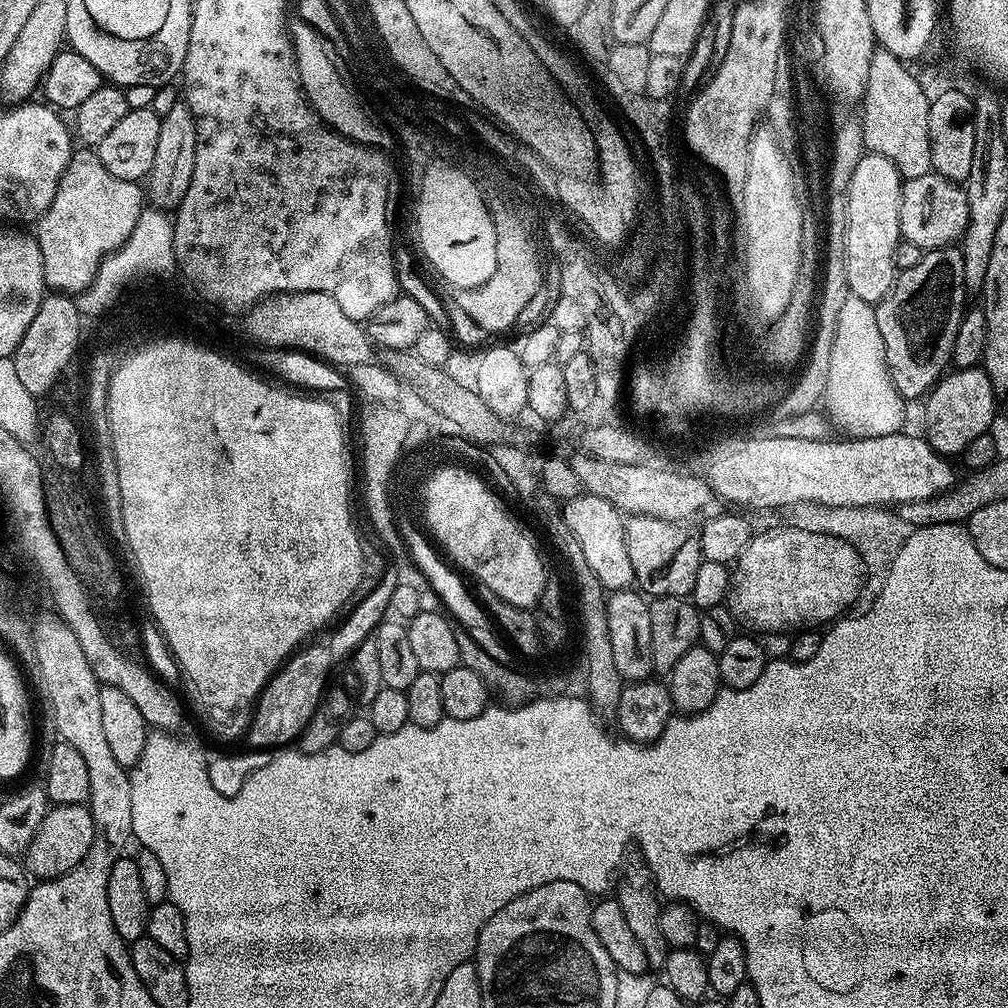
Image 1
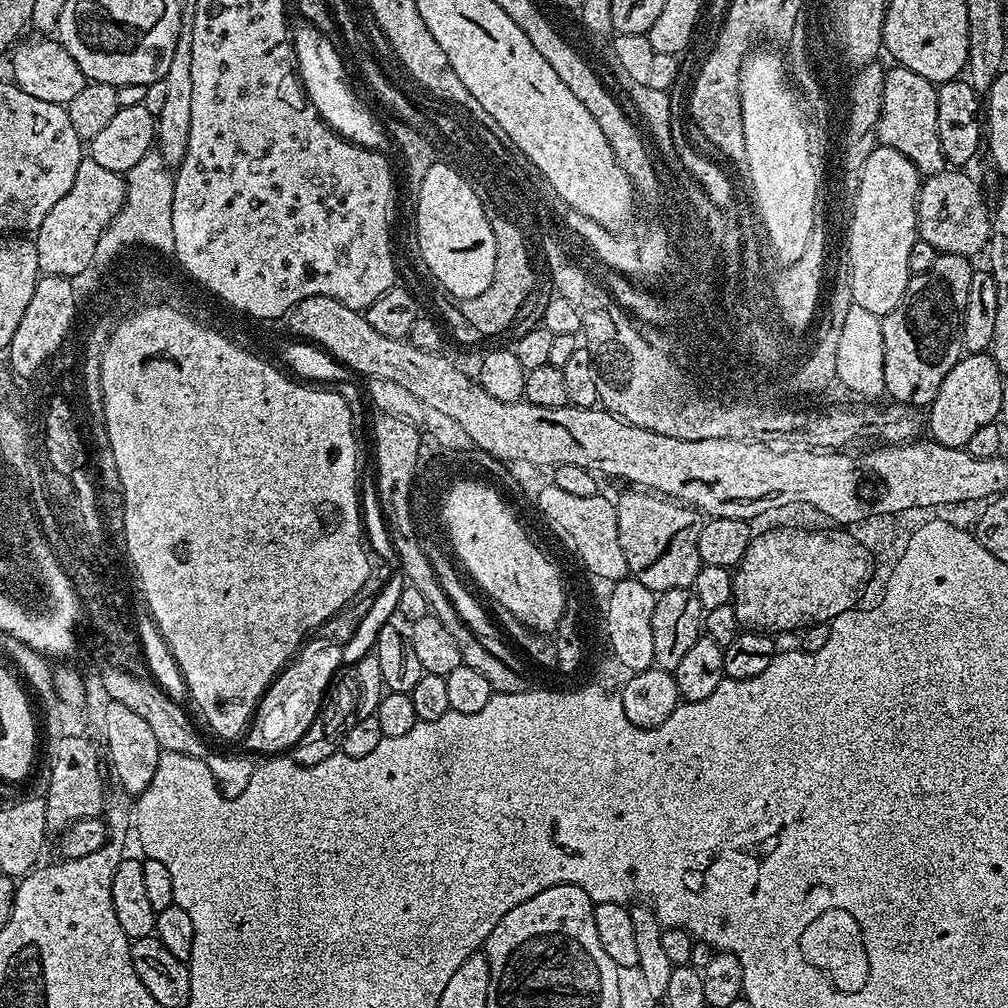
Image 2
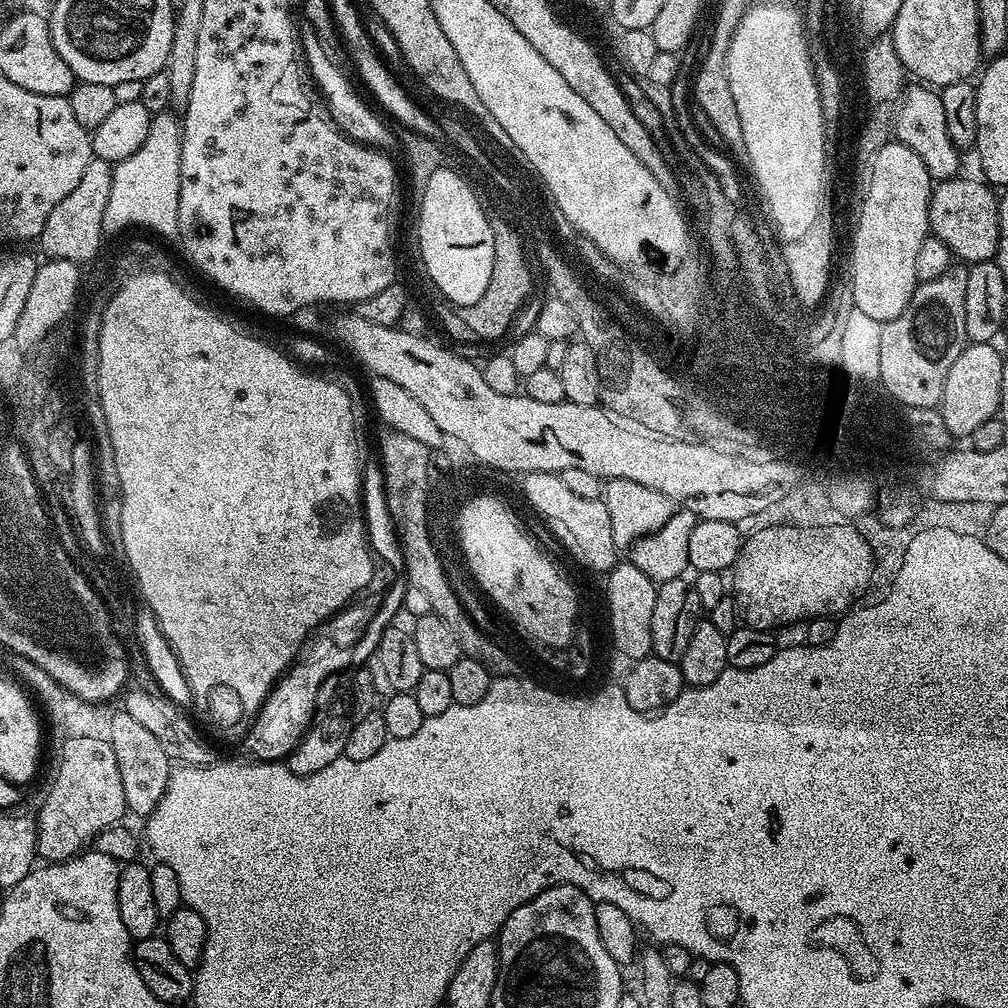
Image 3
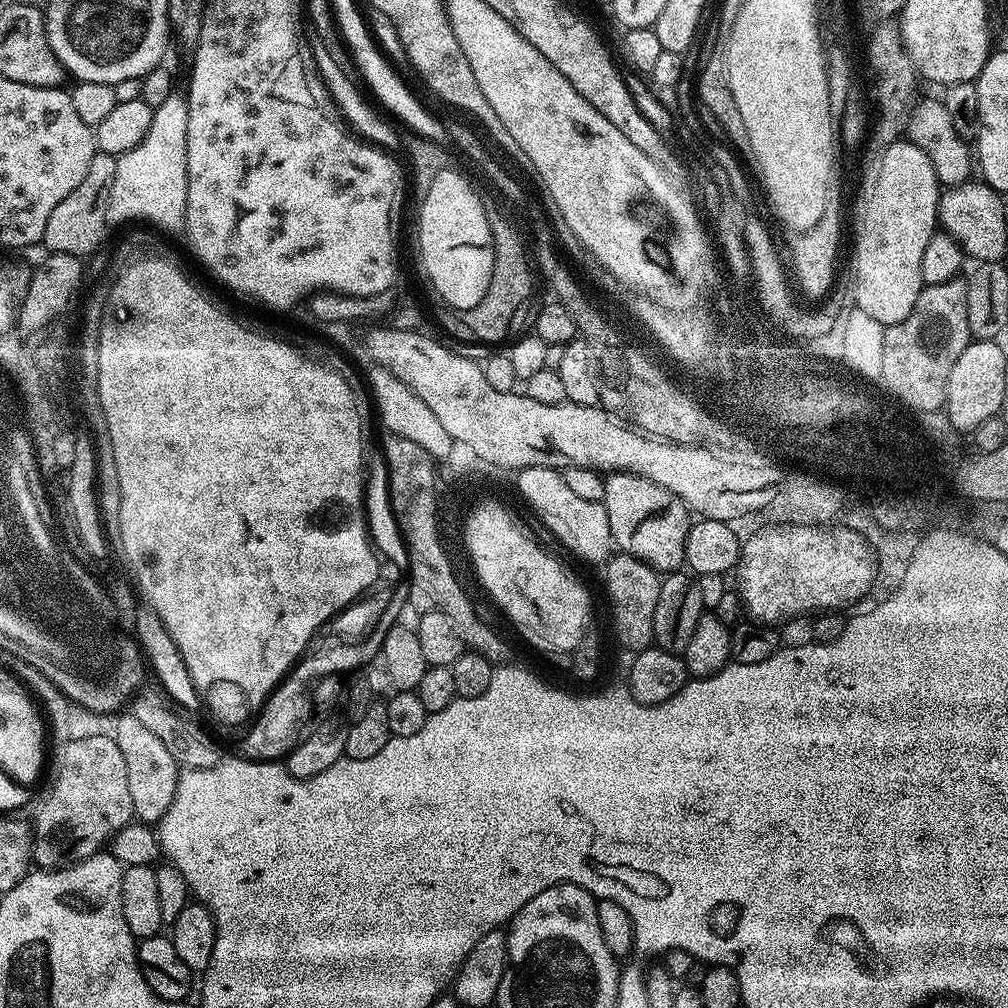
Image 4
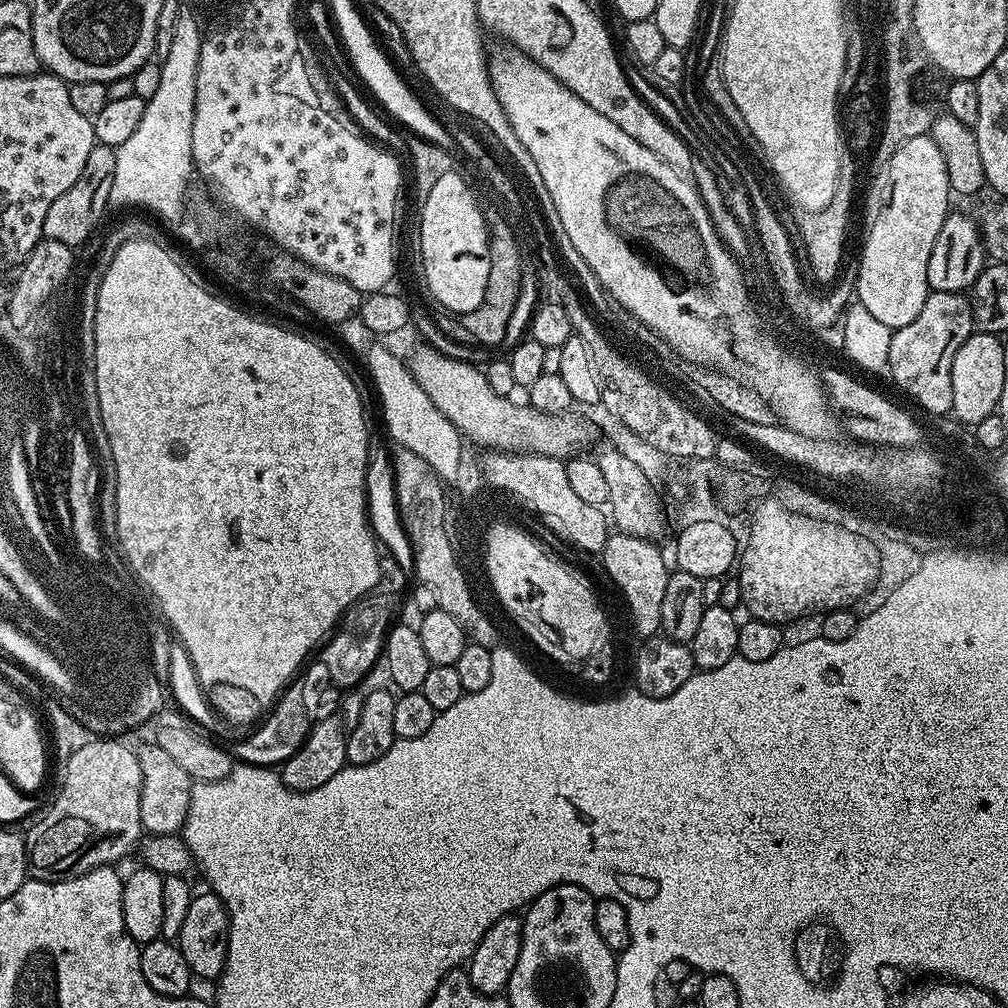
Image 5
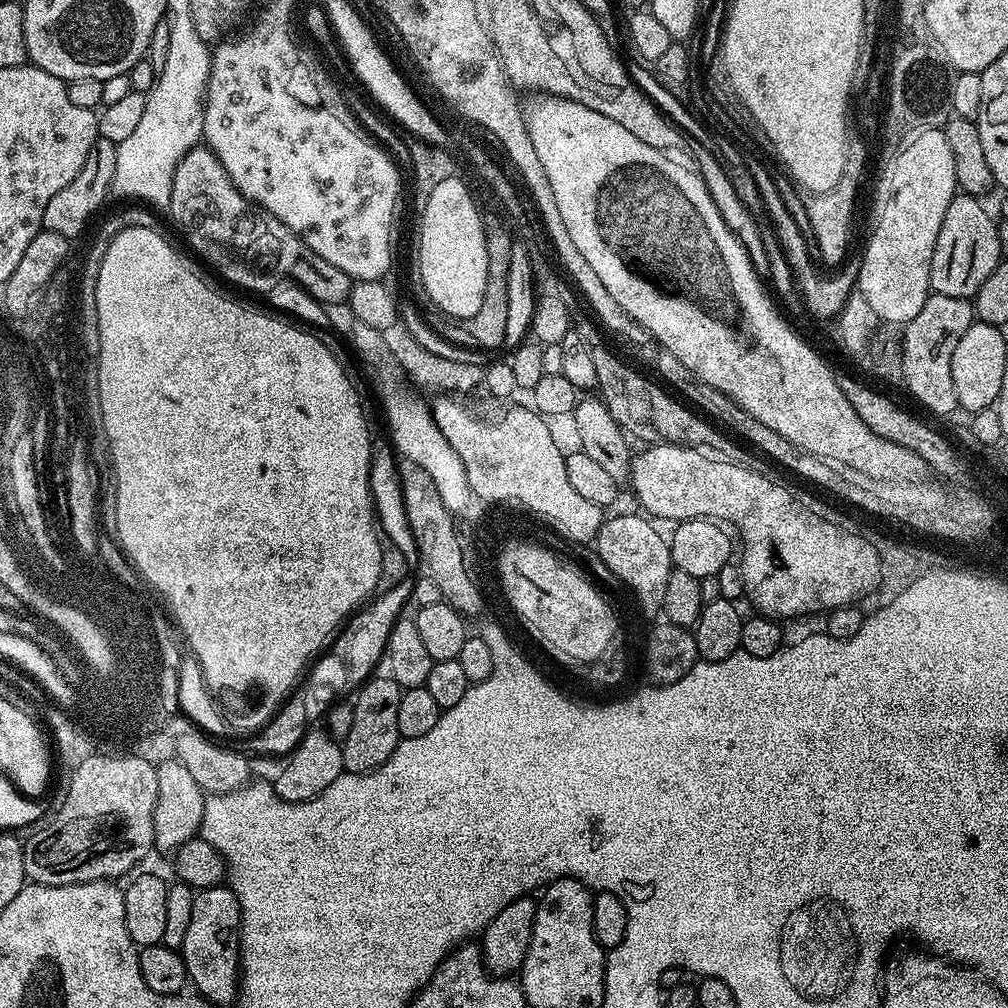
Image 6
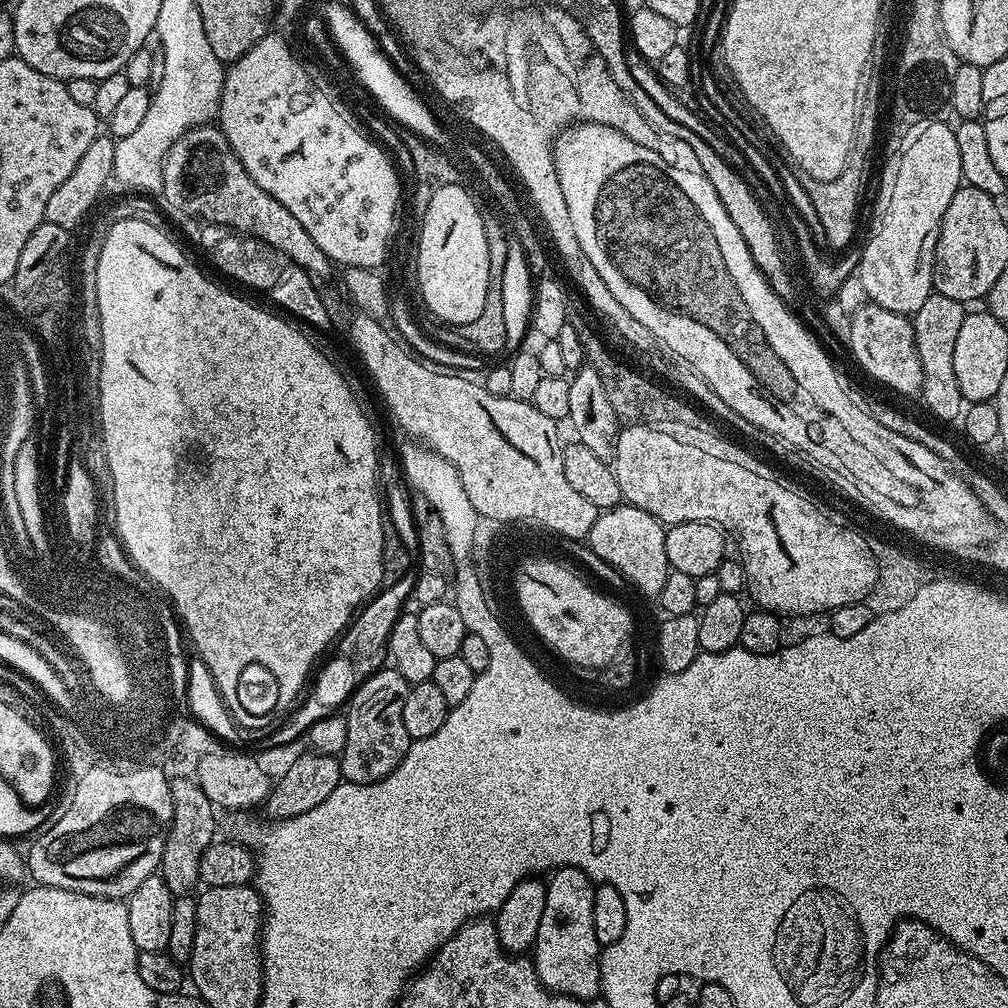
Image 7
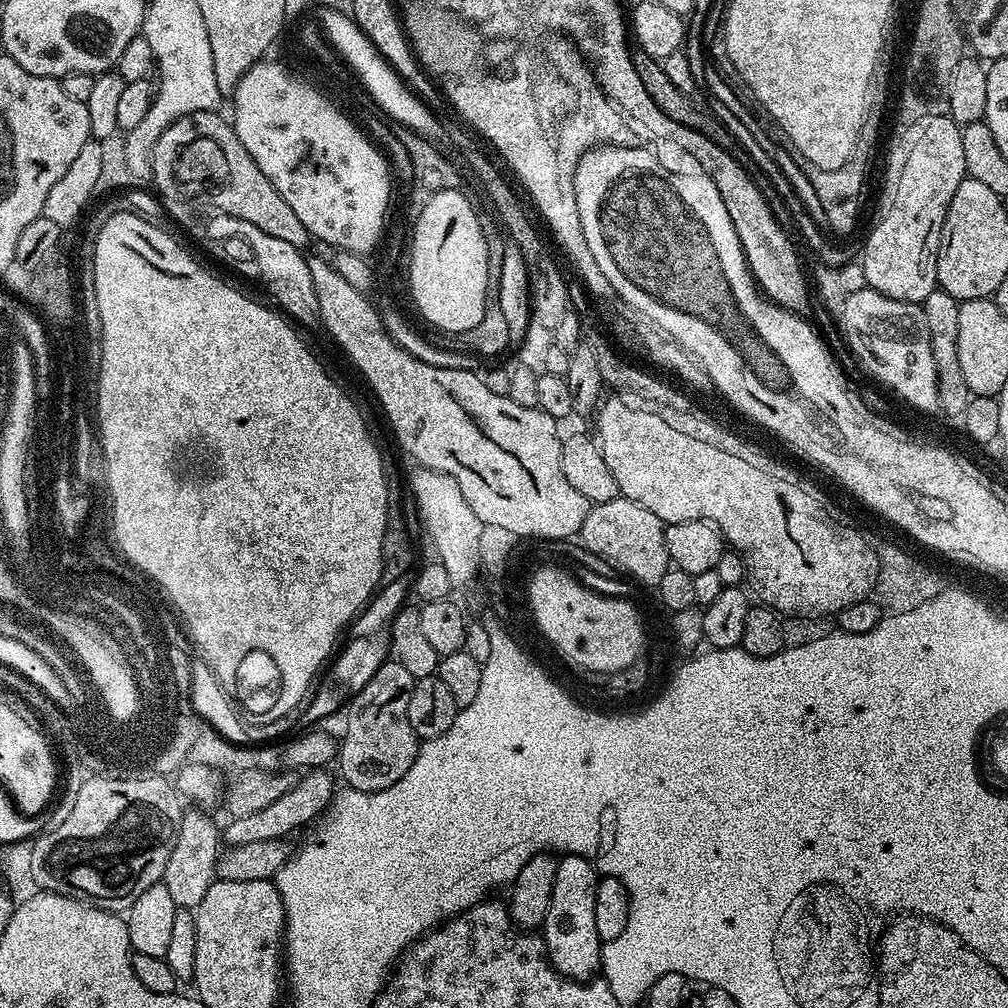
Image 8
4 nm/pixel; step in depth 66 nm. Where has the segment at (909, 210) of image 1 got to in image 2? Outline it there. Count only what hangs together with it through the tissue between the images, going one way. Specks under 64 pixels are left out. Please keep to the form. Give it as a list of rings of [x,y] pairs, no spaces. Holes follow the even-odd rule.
[[[945,170],[923,177],[916,199],[916,230],[919,239],[925,240],[937,253],[949,252],[976,258],[989,247],[992,236],[990,204],[984,201],[980,188],[964,170]]]

